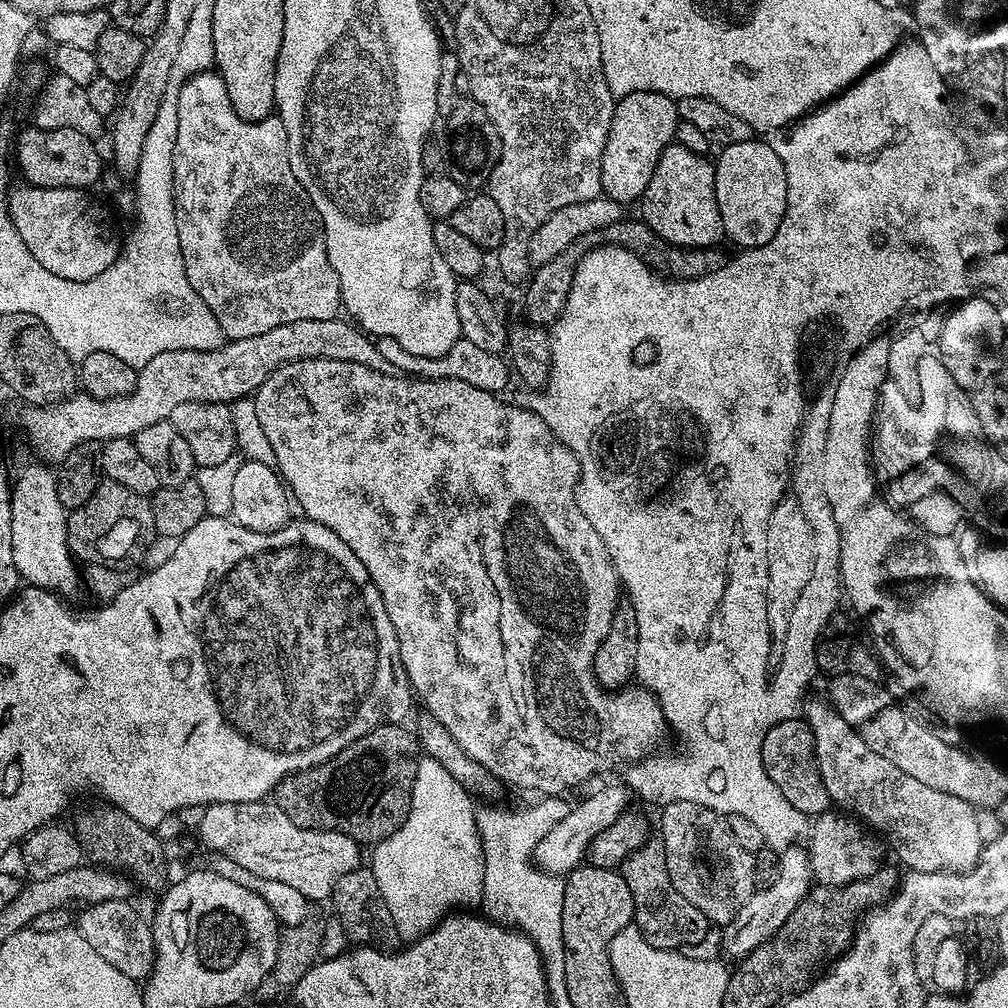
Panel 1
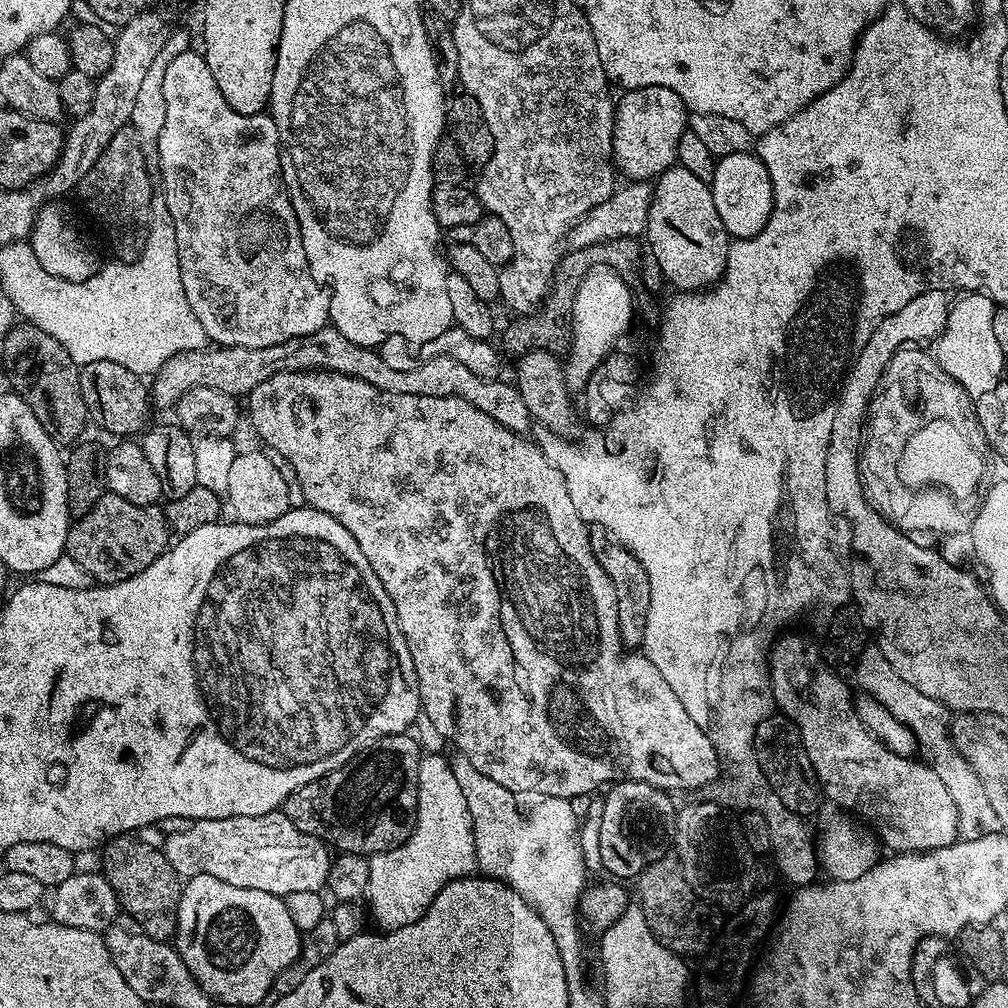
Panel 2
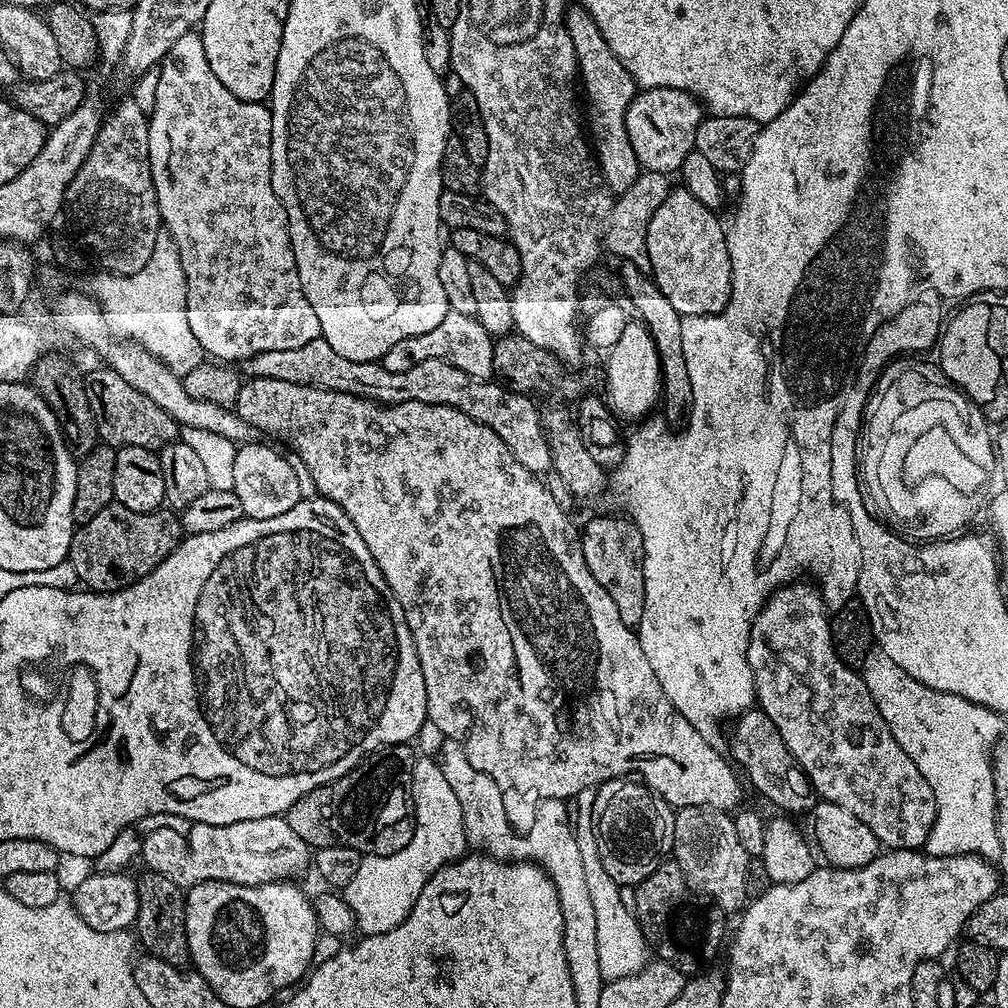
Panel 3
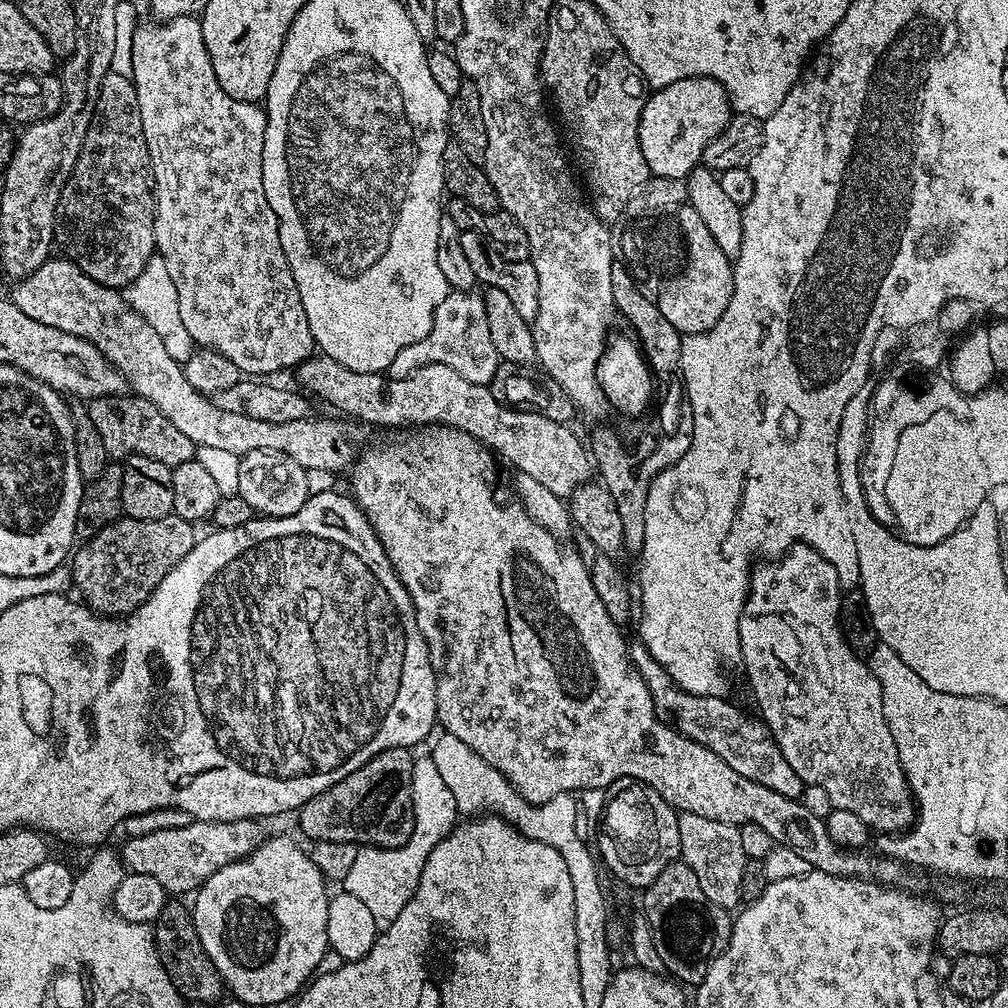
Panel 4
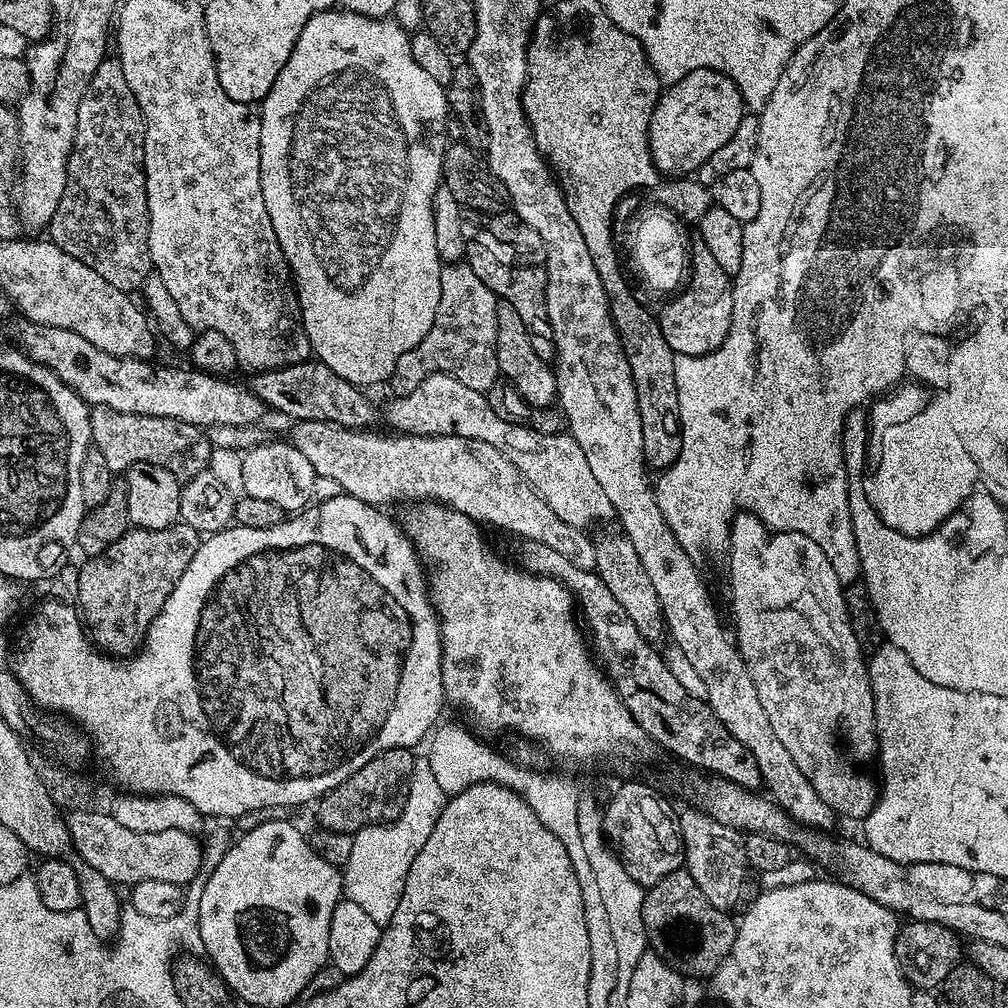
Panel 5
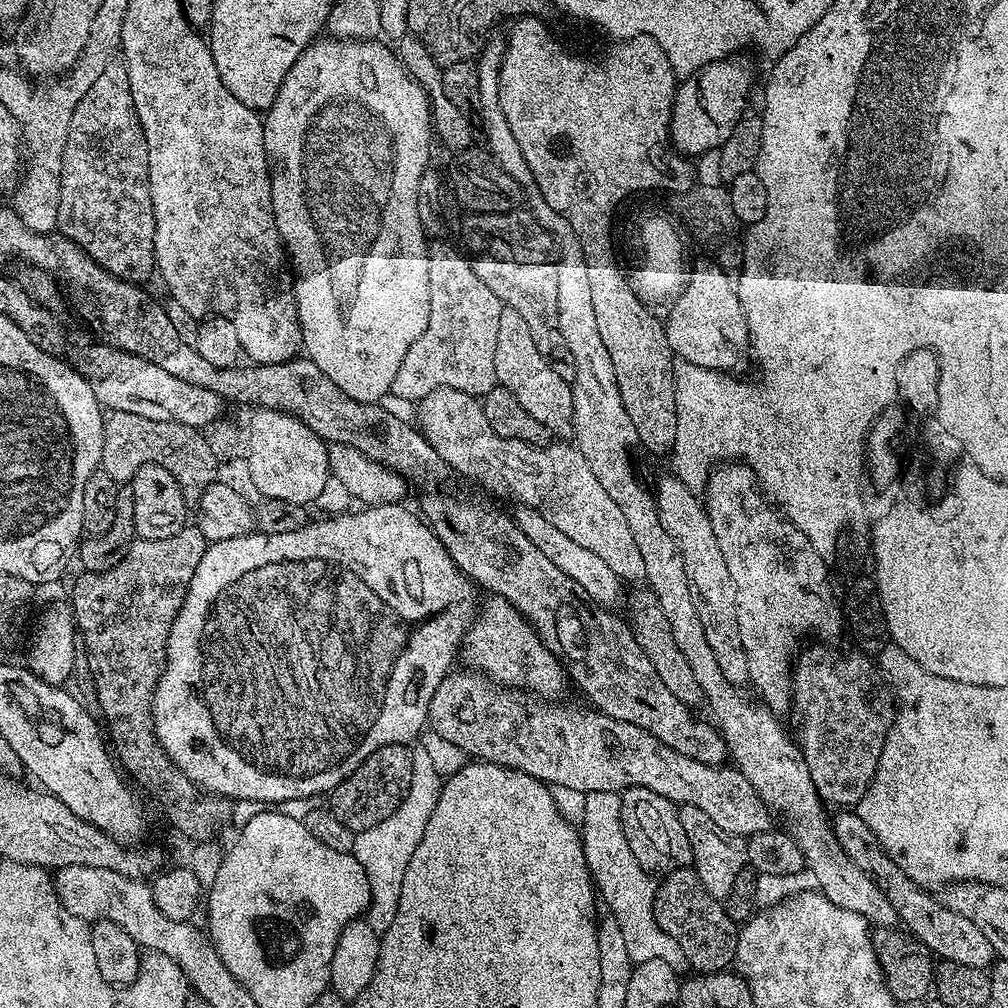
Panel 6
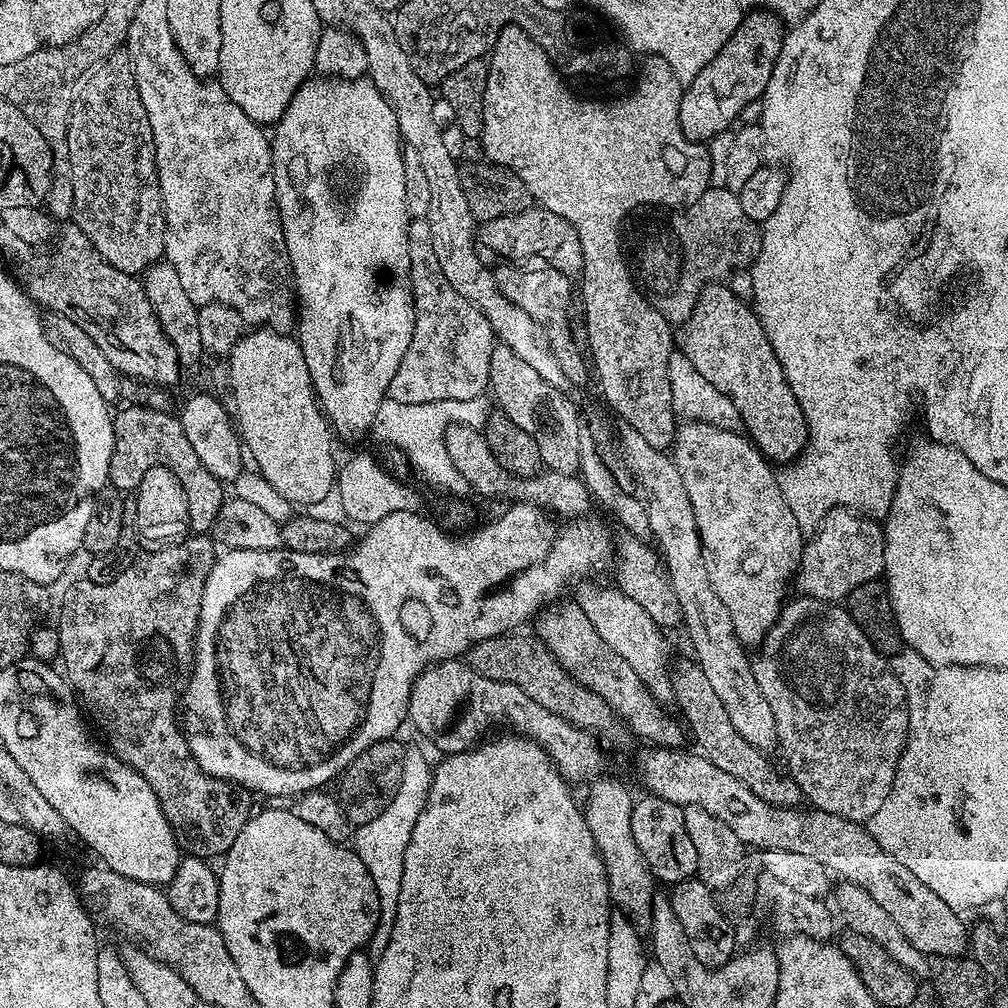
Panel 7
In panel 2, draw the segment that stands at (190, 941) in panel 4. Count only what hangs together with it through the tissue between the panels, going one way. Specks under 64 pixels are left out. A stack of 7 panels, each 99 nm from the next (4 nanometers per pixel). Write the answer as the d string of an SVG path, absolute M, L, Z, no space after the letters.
M135 835L115 836L103 845L102 874L110 882L123 915L134 918L150 938L171 941L176 934L176 907L180 905L181 877L156 844L142 842Z

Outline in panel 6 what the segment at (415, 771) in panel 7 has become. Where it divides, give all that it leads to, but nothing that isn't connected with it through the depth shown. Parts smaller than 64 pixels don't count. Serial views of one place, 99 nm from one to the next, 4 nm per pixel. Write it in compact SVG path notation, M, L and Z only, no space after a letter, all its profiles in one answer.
M425 731L419 737L418 744L424 748L412 748L410 790L402 798L398 810L394 810L390 818L378 822L378 826L357 832L351 851L358 862L362 862L362 870L366 870L366 882L370 882L370 906L366 919L379 934L390 930L390 922L394 922L394 914L398 914L402 878L406 878L406 866L410 866L410 858L414 855L414 850L418 850L422 834L426 834L426 822L430 822L430 814L434 814L434 806L438 806L442 778L454 775L466 763L465 752L454 746L454 742L446 742L446 738L437 732Z

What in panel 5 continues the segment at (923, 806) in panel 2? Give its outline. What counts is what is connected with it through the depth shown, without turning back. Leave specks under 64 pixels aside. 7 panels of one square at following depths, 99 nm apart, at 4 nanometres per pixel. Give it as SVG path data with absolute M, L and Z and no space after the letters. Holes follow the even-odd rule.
M737 511L736 517L731 522L732 529L728 535L728 580L732 583L732 612L736 615L736 632L734 640L740 649L740 657L746 662L750 670L750 678L754 678L754 690L758 690L758 699L762 702L762 710L766 710L766 718L770 718L770 726L774 726L774 734L786 746L790 758L798 765L798 770L806 774L806 778L814 786L814 790L830 806L832 811L844 816L857 816L863 818L870 814L876 804L878 784L864 772L859 772L856 767L864 764L868 759L875 757L878 752L878 737L876 734L876 715L874 714L874 694L868 677L868 661L865 649L860 647L858 638L854 638L852 624L848 621L848 607L844 601L845 585L841 584L838 574L834 574L834 566L830 566L830 558L822 550L822 546L814 538L797 532L773 532L767 528L753 512ZM836 731L844 735L844 752L836 741Z

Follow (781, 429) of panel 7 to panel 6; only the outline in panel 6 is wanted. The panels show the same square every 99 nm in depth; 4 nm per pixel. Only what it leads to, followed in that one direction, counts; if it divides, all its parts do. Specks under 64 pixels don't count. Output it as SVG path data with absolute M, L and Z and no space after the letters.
M715 263L693 267L685 293L679 299L668 324L668 345L683 363L706 366L729 374L749 355L748 327L744 307L736 293L733 277L726 275Z

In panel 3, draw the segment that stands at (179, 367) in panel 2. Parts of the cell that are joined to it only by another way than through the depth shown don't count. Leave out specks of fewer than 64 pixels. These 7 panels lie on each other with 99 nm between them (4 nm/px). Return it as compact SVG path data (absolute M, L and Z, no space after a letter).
M323 338L314 342L306 342L306 346L298 346L295 350L270 350L266 354L254 354L249 360L243 361L242 372L245 377L251 378L278 378L278 382L294 382L298 386L314 386L315 388L325 388L335 392L345 392L361 396L367 400L376 400L379 404L401 404L402 402L426 402L427 404L441 404L442 406L454 406L462 410L470 418L490 426L506 446L510 446L510 454L522 462L533 474L544 474L553 467L552 445L548 442L548 433L544 430L541 409L536 409L536 404L532 401L531 395L515 391L499 382L492 380L476 380L470 374L458 370L448 360L427 360L418 362L410 370L405 372L391 372L386 370L380 362L350 362L350 358L342 358L342 354L337 354L334 346L326 342Z

